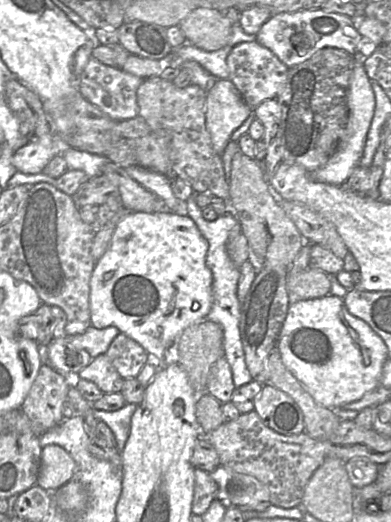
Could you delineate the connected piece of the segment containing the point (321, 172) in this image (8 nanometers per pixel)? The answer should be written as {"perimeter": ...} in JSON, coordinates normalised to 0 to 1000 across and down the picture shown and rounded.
{"perimeter":[[[910,103],[908,111],[910,125],[895,149],[887,182],[890,230],[880,259],[836,310],[801,330],[801,341],[806,345],[862,356],[875,354],[895,339],[900,328],[918,316],[959,211],[959,182],[946,161],[946,149],[939,144],[923,109]]]}

